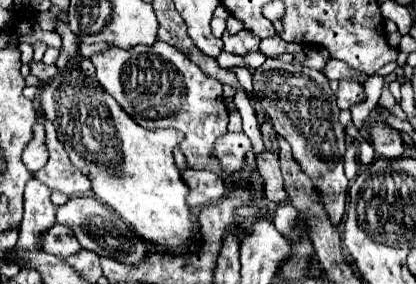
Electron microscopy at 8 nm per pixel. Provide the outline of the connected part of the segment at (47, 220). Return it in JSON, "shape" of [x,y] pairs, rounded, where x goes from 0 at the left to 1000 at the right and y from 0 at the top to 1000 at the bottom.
{"shape":[[[77,630],[63,651],[63,687],[58,687],[58,771],[48,792],[48,835],[43,835],[43,870],[58,884],[87,884],[101,877],[91,827],[115,813],[115,799],[135,792],[135,736],[120,708],[115,658],[96,644],[91,630]]]}

